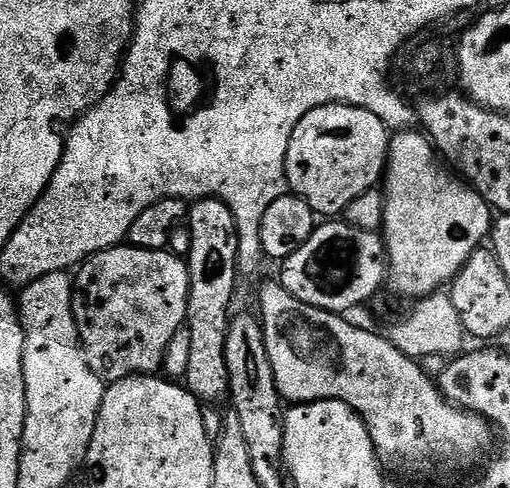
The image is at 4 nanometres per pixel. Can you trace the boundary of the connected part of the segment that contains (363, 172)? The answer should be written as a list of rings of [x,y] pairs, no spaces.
[[[326,104],[309,110],[297,122],[293,138],[289,138],[289,154],[285,158],[287,187],[306,200],[320,217],[338,217],[346,213],[357,194],[365,194],[365,190],[384,179],[390,145],[385,122],[369,110],[352,104]]]

